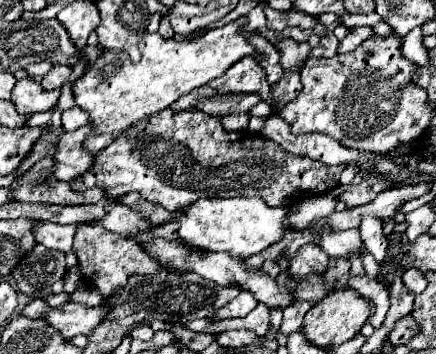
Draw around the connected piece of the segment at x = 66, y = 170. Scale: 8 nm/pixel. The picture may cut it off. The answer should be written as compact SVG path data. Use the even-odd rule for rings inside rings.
M91 125L67 131L55 147L55 177L59 181L73 181L83 177L93 165L95 155L83 147L83 141L93 133Z

